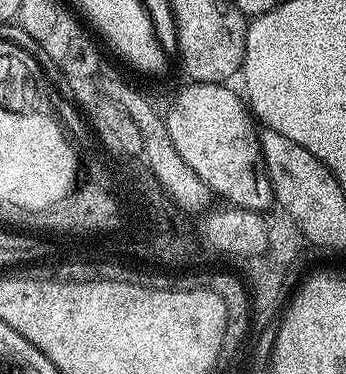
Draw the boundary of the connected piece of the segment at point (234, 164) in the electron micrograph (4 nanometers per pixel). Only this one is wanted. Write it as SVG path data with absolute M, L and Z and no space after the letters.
M203 83L187 91L177 91L171 108L165 111L167 132L173 145L177 145L179 159L189 165L189 169L193 169L193 173L197 173L201 181L205 181L212 193L218 198L220 195L232 207L263 213L267 206L272 206L273 196L267 167L263 163L263 153L259 150L257 130L254 127L256 124L249 114L248 104L240 96L239 100L229 88L230 86L221 83Z

